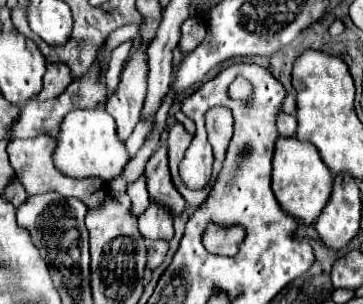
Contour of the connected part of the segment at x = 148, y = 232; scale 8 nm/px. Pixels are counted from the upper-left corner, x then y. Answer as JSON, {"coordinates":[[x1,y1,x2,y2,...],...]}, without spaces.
{"coordinates":[[152,204,138,216,138,230,144,238,148,240,172,240,174,236,174,228,172,228,172,216,168,216,168,212,164,212,164,208,160,208,160,204]]}

